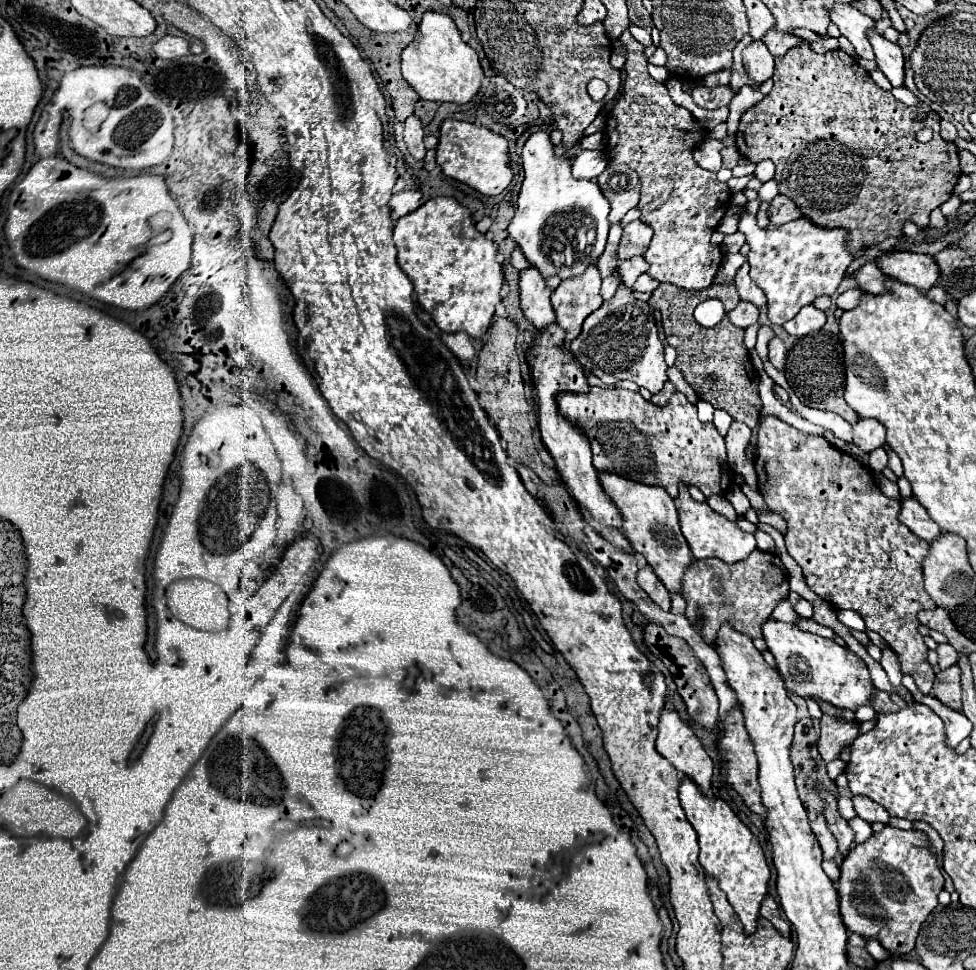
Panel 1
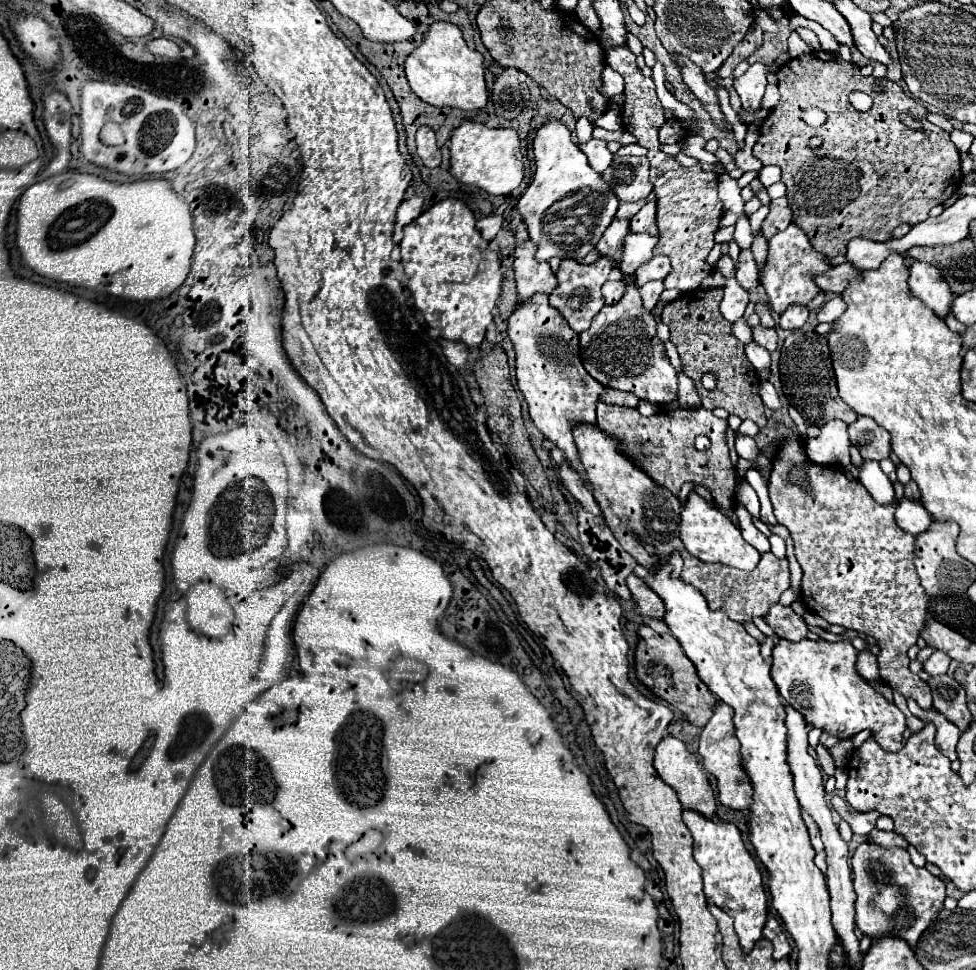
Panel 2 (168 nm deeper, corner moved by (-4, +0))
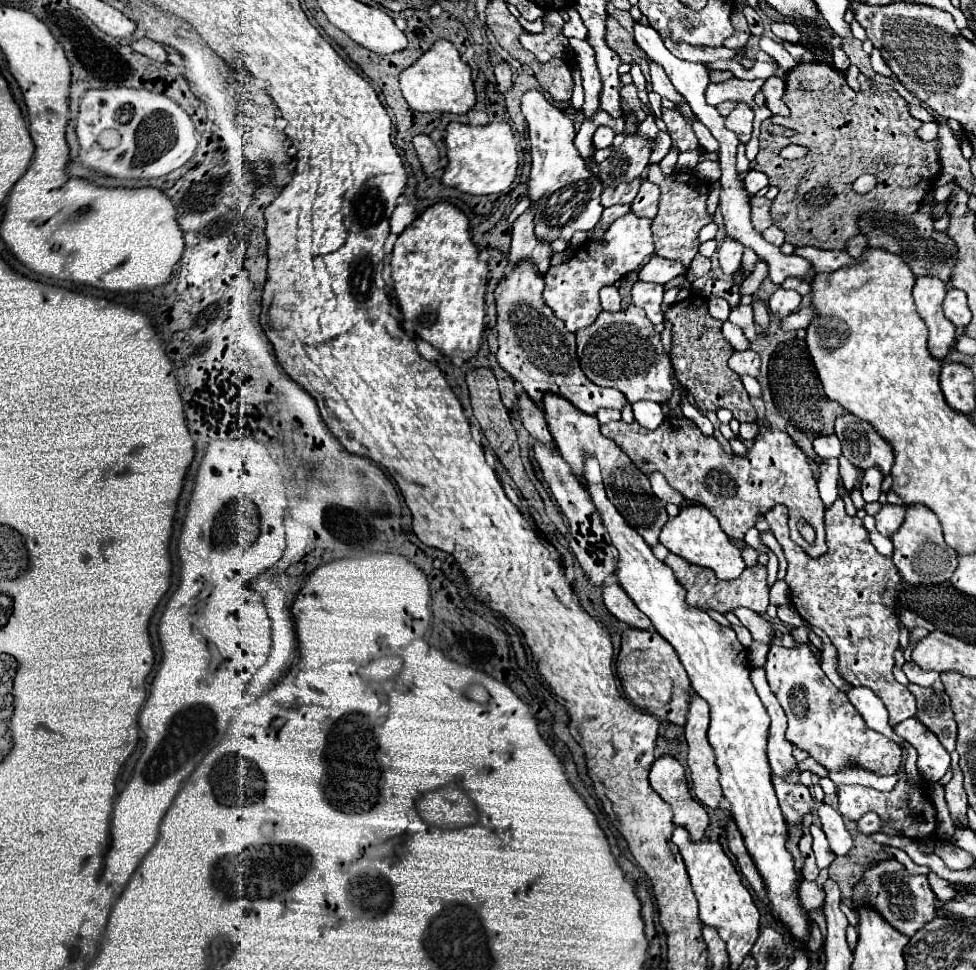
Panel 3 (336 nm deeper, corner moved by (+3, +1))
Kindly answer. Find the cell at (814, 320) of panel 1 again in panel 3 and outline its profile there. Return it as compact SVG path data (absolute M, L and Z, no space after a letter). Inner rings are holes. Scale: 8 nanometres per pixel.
M780 287L780 289L770 297L768 307L770 307L772 315L782 321L782 319L788 317L790 313L798 311L800 301L802 301L802 297L800 297L796 291L786 291L786 289Z

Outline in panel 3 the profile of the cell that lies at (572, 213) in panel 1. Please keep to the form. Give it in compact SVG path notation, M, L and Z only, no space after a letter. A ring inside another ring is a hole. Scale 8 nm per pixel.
M528 91L522 97L522 113L526 117L528 135L532 143L532 171L526 195L536 209L536 235L538 239L542 239L542 243L548 245L556 239L570 243L576 231L590 231L598 223L604 211L600 203L604 187L600 179L586 169L584 159L574 149L574 125L560 109L556 109L542 93Z

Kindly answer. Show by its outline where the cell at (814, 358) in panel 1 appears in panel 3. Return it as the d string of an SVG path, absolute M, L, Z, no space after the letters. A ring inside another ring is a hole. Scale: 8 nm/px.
M792 337L776 347L776 351L770 357L770 389L774 405L782 413L782 417L800 431L804 431L808 439L834 433L836 417L844 415L844 407L826 397L804 339Z

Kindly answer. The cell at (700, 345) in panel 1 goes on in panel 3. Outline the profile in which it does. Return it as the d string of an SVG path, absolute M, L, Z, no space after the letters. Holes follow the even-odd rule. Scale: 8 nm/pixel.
M690 295L688 299L674 303L664 313L664 321L670 321L672 325L672 367L676 371L678 381L694 397L696 407L702 411L716 411L718 407L726 407L740 423L754 423L756 409L750 403L740 375L728 367L728 359L734 355L734 349L720 333L722 321L714 319L708 313L708 301L700 295Z

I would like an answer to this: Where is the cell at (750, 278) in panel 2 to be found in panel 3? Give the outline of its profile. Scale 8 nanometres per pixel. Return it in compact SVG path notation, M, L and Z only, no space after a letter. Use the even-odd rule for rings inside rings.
M724 237L722 245L718 247L718 259L722 265L722 271L732 277L734 271L738 271L742 267L742 243L732 239L732 237Z

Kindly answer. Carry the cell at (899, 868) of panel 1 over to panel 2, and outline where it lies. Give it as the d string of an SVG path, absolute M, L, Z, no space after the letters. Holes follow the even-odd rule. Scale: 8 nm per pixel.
M873 842L859 844L853 858L853 884L857 892L855 900L855 924L863 934L871 938L899 936L915 946L919 936L943 910L945 882L933 876L927 868L913 866L909 852L903 848L881 848Z

